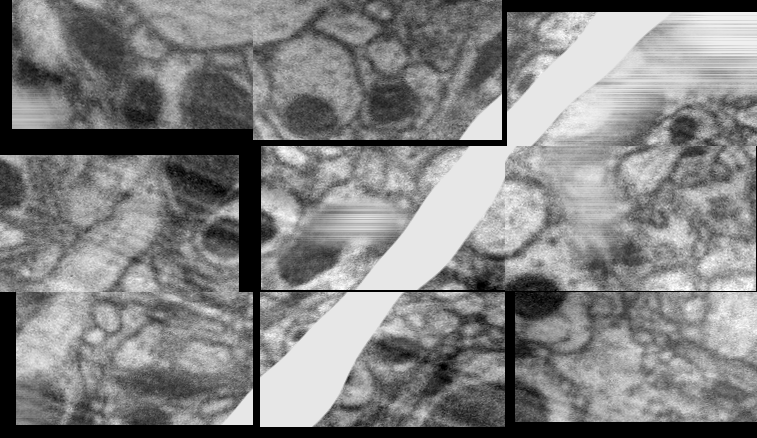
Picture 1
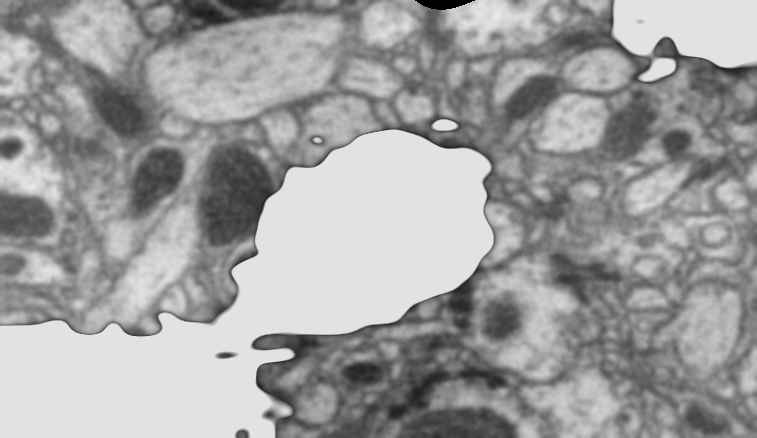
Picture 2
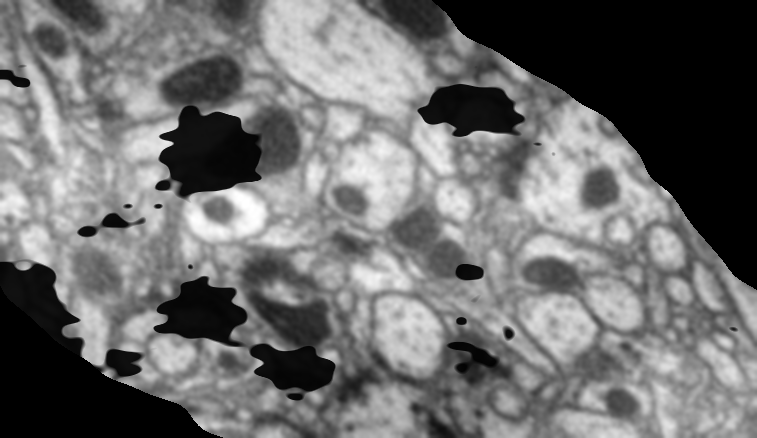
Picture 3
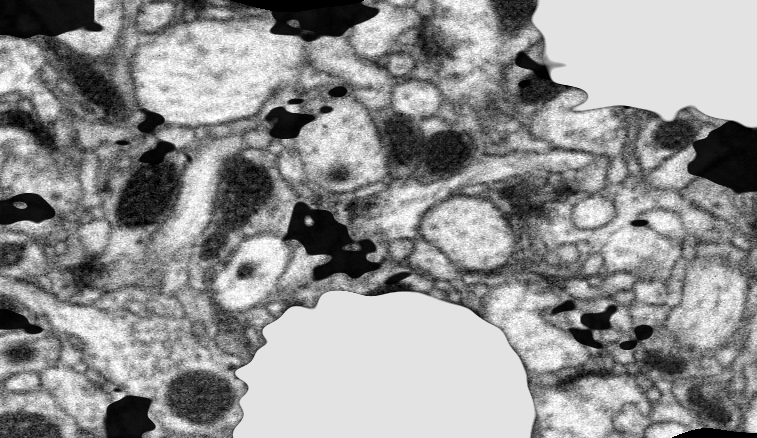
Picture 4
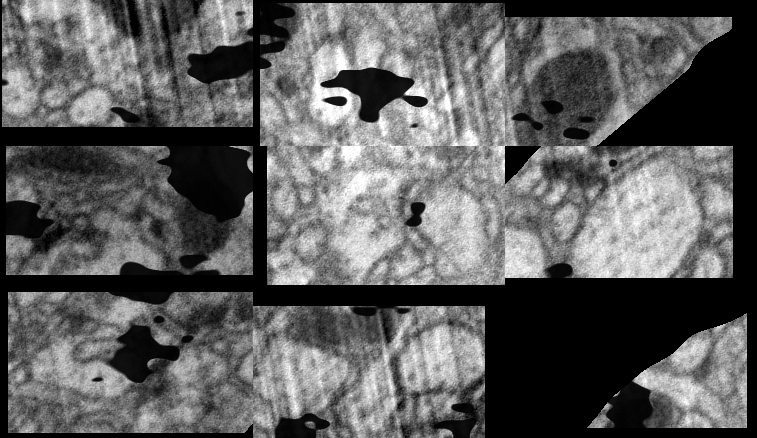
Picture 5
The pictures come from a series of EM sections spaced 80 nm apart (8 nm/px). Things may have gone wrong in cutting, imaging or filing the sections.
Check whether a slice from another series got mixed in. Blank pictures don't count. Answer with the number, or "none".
none

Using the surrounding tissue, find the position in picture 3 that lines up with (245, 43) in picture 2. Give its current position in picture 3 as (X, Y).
(369, 41)

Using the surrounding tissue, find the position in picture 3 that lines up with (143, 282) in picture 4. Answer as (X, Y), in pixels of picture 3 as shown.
(132, 148)

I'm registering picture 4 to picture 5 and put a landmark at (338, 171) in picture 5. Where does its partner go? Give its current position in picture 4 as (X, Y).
(659, 175)

